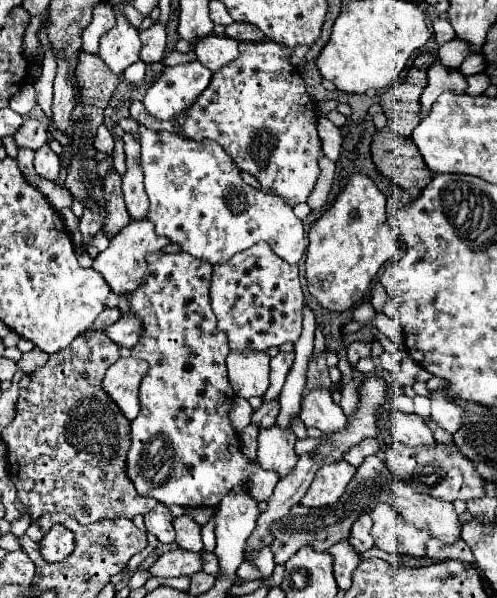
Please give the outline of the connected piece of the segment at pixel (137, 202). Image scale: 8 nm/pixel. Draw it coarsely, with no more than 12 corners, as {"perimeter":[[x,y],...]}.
{"perimeter":[[124,133],[122,191],[132,219],[148,213],[140,139]]}

